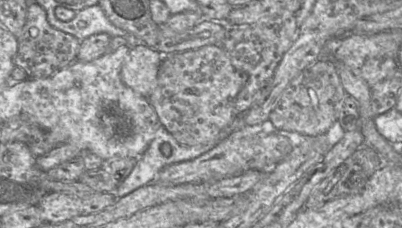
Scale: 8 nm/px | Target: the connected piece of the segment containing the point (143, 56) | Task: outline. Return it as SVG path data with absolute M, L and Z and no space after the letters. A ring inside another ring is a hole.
M143 43L129 48L122 63L120 78L136 94L148 98L154 89L163 56Z

